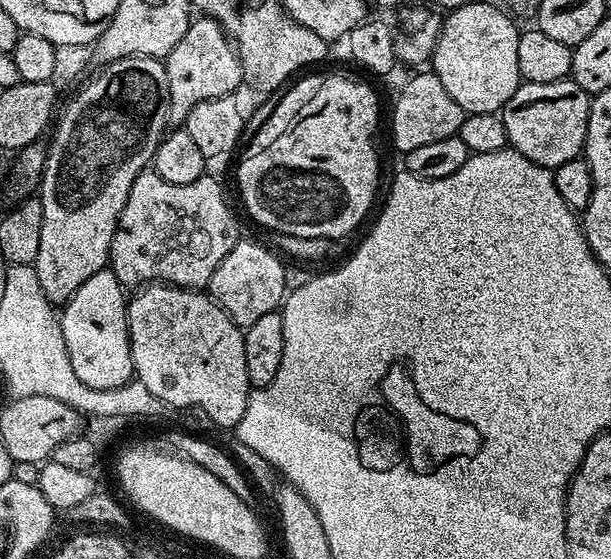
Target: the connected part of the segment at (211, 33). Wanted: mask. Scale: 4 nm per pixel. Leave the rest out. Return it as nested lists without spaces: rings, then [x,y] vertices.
[[[198,16],[191,21],[184,40],[172,48],[165,59],[168,88],[170,89],[169,121],[174,124],[185,123],[188,112],[204,100],[229,98],[235,93],[238,85],[243,85],[242,65],[233,42],[226,37],[219,22],[205,16]]]

